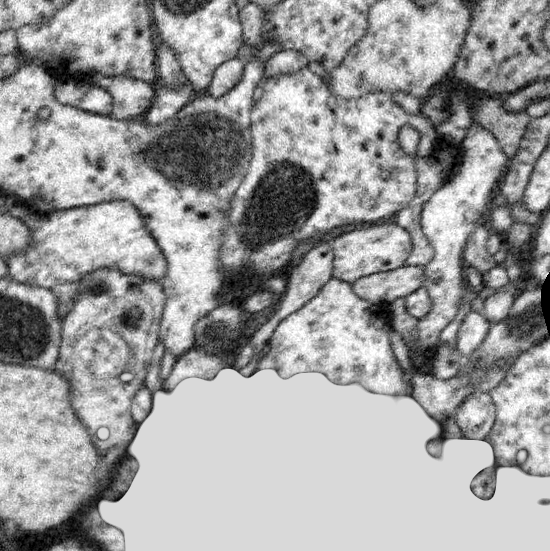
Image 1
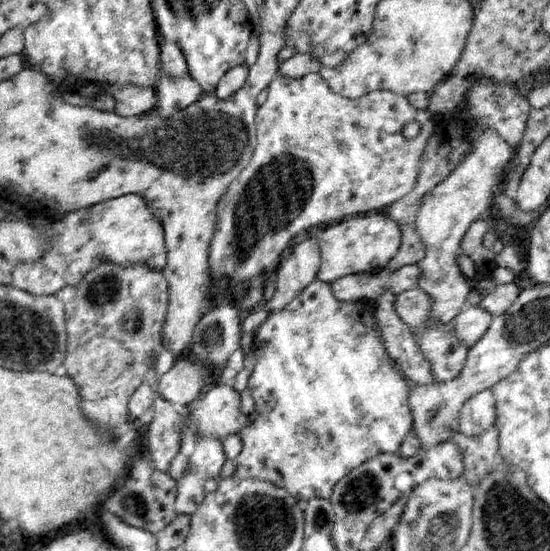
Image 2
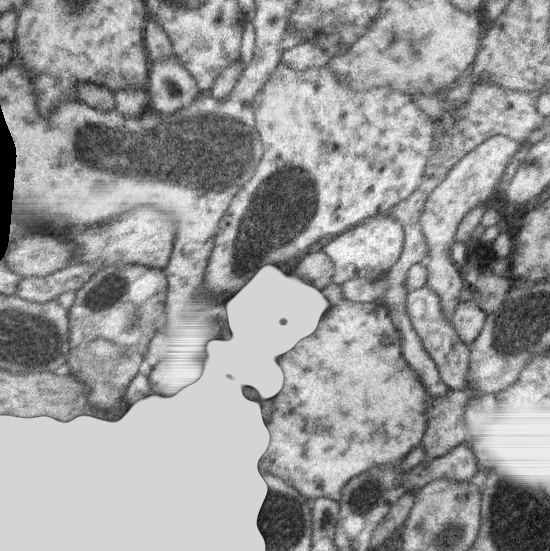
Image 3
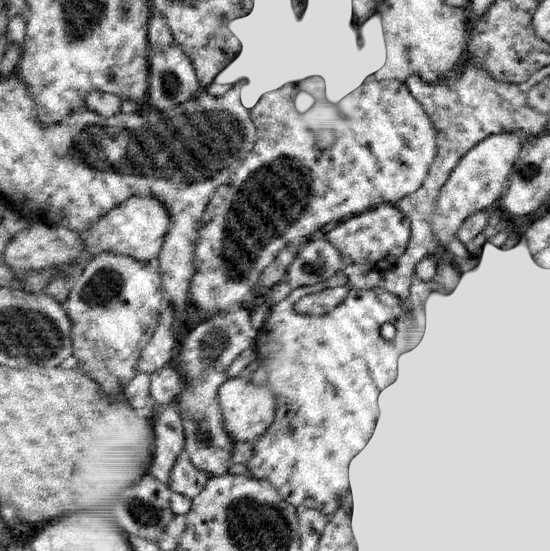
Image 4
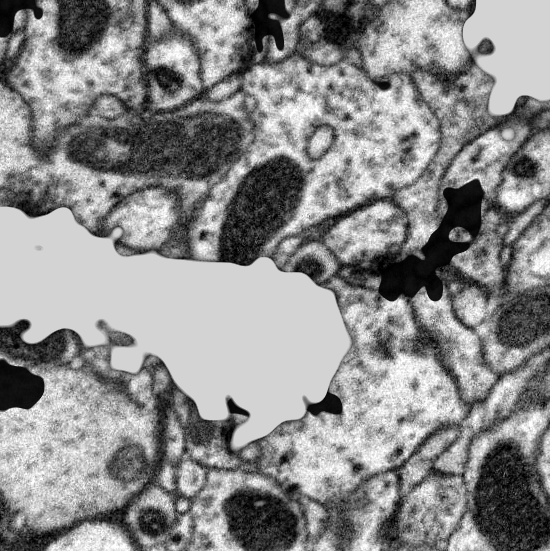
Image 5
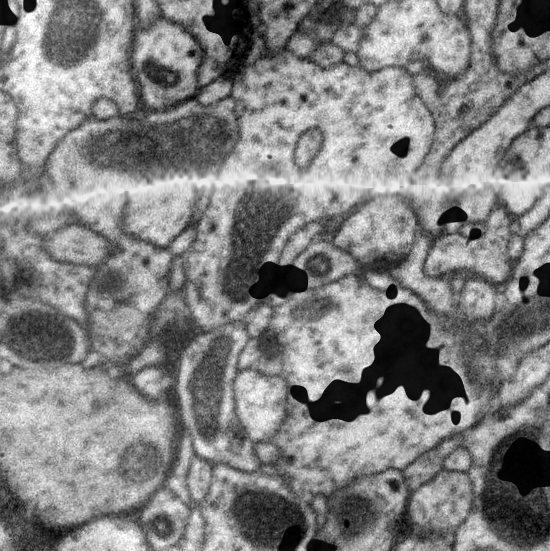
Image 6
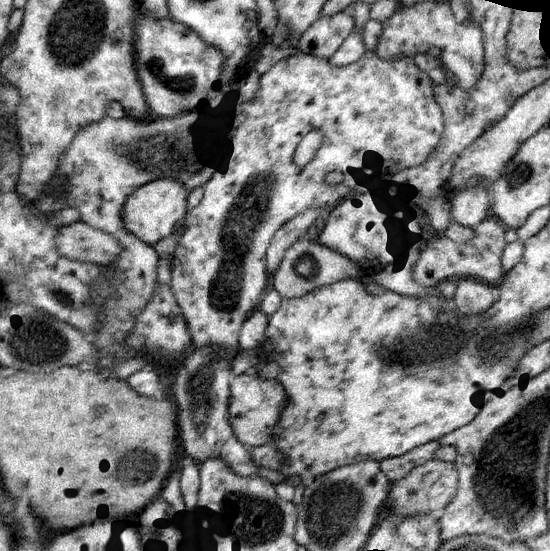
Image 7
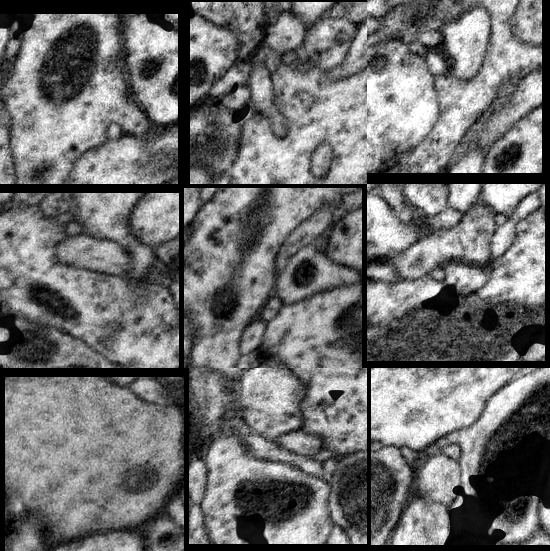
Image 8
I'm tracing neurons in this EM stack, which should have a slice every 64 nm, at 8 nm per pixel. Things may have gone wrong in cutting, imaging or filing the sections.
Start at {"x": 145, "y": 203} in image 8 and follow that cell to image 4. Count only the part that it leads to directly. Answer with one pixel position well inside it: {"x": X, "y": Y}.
{"x": 137, "y": 229}

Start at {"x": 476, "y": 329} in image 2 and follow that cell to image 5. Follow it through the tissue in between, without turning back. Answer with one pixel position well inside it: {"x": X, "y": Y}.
{"x": 470, "y": 304}

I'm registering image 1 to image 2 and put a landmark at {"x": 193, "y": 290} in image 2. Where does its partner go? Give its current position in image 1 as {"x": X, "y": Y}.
{"x": 194, "y": 292}

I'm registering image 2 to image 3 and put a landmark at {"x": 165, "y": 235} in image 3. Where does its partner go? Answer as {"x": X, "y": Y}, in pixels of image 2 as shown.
{"x": 157, "y": 223}

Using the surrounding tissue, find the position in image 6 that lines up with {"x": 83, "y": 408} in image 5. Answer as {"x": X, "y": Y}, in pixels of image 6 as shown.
{"x": 91, "y": 408}

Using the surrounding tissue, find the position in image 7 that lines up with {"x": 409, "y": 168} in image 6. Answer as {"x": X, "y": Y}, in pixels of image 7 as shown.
{"x": 415, "y": 164}

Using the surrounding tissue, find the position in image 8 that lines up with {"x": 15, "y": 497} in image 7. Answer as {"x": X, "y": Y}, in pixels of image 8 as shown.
{"x": 11, "y": 511}

